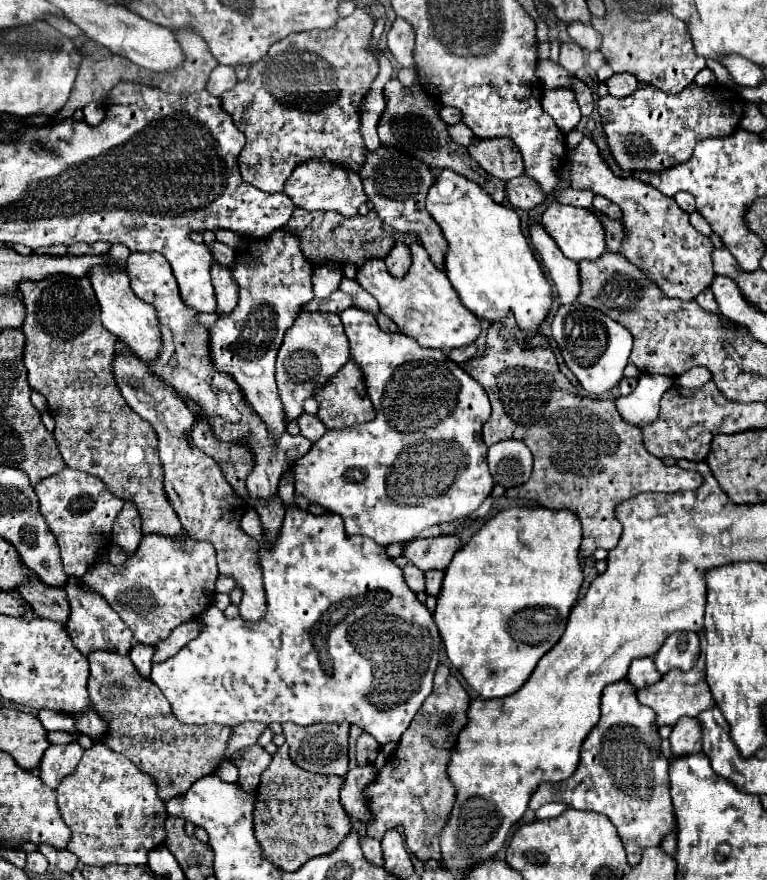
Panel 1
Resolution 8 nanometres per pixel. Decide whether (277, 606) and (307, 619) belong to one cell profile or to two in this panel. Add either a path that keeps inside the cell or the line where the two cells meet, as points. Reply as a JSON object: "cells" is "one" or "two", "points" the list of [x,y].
{"cells":"one","points":[[305,619]]}

